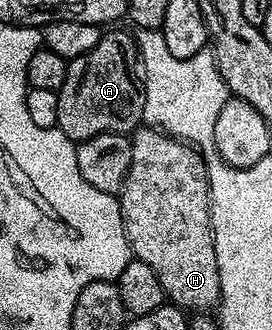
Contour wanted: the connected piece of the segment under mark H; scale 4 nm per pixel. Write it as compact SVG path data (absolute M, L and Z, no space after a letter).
M147 125L141 126L139 129L131 132L132 140L132 156L130 157L130 169L124 178L124 185L118 192L120 201L120 212L124 218L124 234L128 238L128 244L132 246L133 256L142 261L146 261L146 265L150 265L150 269L154 269L154 273L158 273L158 277L162 281L162 289L165 296L175 306L183 309L188 313L208 313L220 302L220 278L218 277L218 261L214 253L214 237L212 236L212 218L210 217L210 197L208 196L208 167L204 163L204 157L197 148L191 143L184 142L183 139L176 139L172 135L167 135L164 131L158 131L155 127Z

